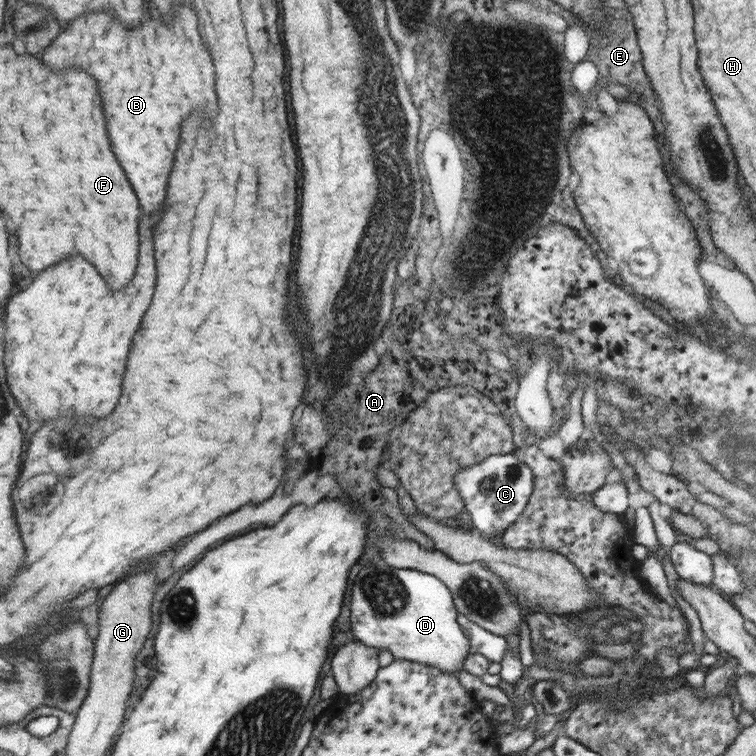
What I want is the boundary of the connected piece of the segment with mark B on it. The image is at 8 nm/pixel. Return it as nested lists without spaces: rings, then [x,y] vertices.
[[[184,8],[176,16],[174,28],[168,28],[164,20],[148,20],[144,28],[128,30],[112,14],[88,14],[76,20],[66,32],[46,50],[44,62],[54,70],[66,68],[84,68],[100,82],[100,92],[104,96],[104,106],[108,112],[108,130],[112,136],[112,146],[120,156],[146,212],[156,212],[164,206],[171,183],[170,174],[176,164],[176,152],[182,142],[182,126],[198,110],[204,112],[204,118],[218,116],[218,110],[210,110],[210,104],[218,104],[216,94],[216,66],[212,54],[200,34],[200,20],[194,8]]]

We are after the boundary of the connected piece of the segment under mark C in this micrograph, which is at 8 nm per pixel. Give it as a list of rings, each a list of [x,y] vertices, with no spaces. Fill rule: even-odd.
[[[513,453],[495,454],[478,464],[458,469],[454,482],[470,514],[473,528],[484,538],[497,540],[523,513],[533,493],[531,468],[516,459]]]

